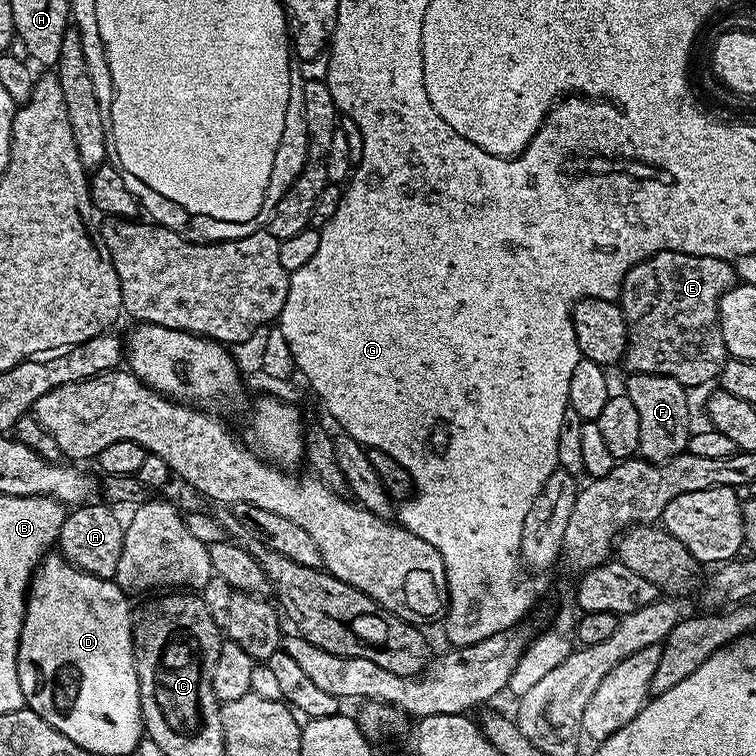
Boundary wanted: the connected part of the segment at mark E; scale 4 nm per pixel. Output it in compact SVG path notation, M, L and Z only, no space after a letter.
M656 252L653 256L639 260L620 283L618 293L618 303L628 327L628 345L624 351L623 367L628 367L629 373L669 376L688 390L693 390L699 384L708 384L711 380L713 383L719 377L728 356L720 329L720 299L737 282L735 267L716 254Z

